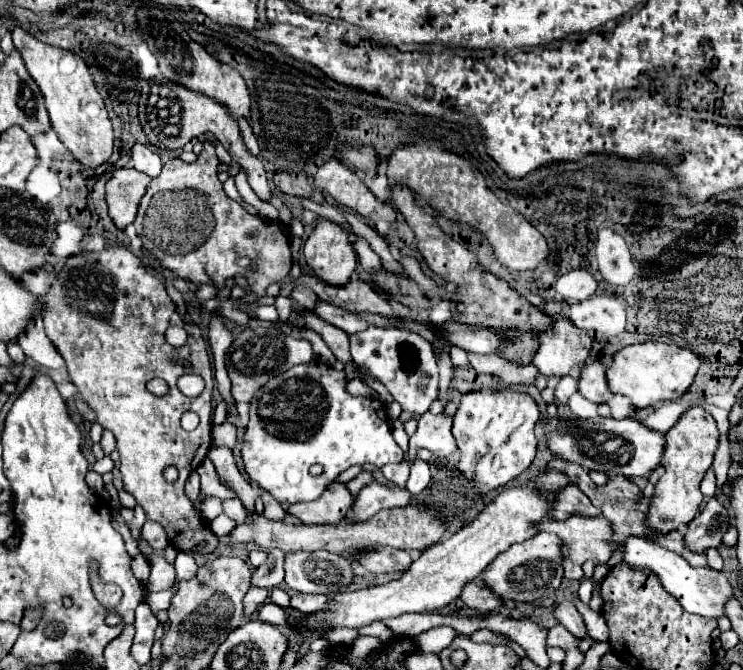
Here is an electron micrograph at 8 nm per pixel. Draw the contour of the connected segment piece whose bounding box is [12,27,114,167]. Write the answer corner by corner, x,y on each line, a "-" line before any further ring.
14,27
12,37
14,37
14,47
20,51
28,73
38,83
44,95
50,123
58,139
82,165
98,167
106,163
108,157
112,155
114,131
112,131
108,113
104,109
104,101
90,77
90,71
84,59
72,51
42,43
38,37
24,31
22,27

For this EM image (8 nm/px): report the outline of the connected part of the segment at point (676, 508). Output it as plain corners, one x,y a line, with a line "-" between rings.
694,405
678,419
678,423
664,435
664,439
666,439
664,457
662,457
664,475
656,483
654,499
648,513
648,525
658,533
680,529
694,519
696,509
702,503
700,481
704,473
710,469
718,445
716,421
706,409

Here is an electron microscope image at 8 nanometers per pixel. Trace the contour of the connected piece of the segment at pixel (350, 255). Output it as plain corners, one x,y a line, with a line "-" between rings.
318,217
314,231
304,243
304,257
322,281
334,285
350,281
358,263
350,235
346,227

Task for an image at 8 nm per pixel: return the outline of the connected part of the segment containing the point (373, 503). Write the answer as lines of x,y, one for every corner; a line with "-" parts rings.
370,483
358,493
358,499
354,501
352,513
346,519
346,523
362,523
382,509
406,507
408,503
410,503
410,493
406,489
400,487
388,489
386,485

